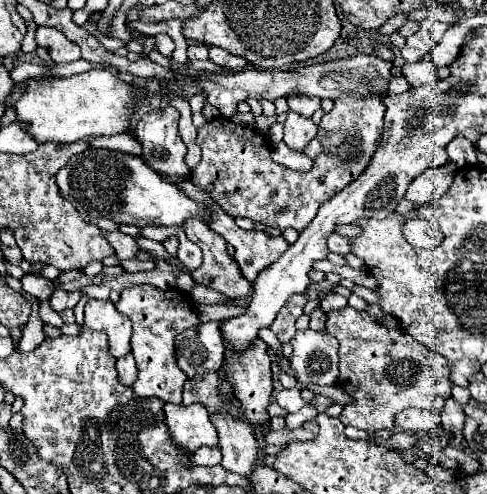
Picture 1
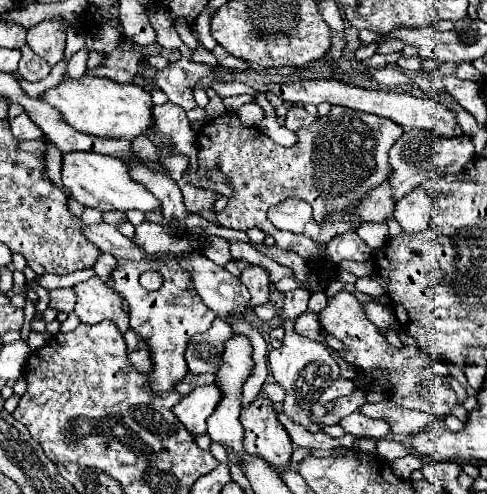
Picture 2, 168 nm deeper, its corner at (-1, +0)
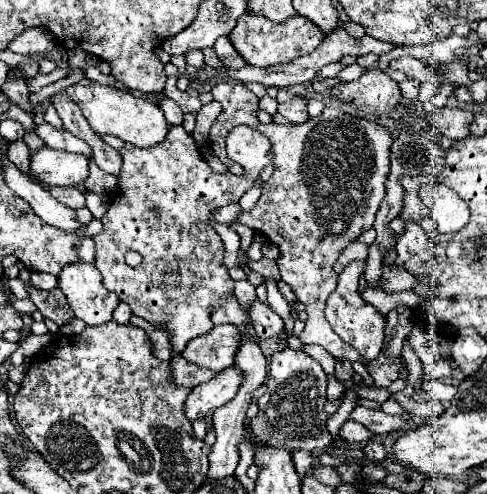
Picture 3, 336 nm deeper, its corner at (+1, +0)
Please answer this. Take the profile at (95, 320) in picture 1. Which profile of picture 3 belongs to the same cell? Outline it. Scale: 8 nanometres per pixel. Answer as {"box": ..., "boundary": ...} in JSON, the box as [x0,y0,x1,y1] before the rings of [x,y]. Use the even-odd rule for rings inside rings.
{"box":[58,262,120,326],"boundary":[[[86,262],[66,266],[58,274],[58,288],[66,294],[74,316],[89,326],[110,322],[120,302],[114,292],[104,288],[98,268]]]}

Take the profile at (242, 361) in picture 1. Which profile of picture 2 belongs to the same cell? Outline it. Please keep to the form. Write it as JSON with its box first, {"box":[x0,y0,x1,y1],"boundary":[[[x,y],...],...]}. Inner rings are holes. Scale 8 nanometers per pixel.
{"box":[240,394,292,468],"boundary":[[[260,394],[260,398],[242,410],[240,424],[244,428],[244,450],[262,458],[272,468],[288,466],[292,456],[292,440],[286,428],[276,420],[272,402]]]}

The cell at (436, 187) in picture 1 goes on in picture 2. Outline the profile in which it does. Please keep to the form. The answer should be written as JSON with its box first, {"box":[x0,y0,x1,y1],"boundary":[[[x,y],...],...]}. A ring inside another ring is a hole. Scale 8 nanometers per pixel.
{"box":[394,186,434,234],"boundary":[[[418,186],[396,204],[394,220],[402,226],[406,234],[416,234],[428,230],[432,212],[434,212],[432,198],[426,194],[424,188]]]}

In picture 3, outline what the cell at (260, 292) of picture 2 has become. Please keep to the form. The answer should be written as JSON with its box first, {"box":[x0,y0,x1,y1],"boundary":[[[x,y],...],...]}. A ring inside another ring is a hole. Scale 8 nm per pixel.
{"box":[250,298,284,340],"boundary":[[[256,298],[250,304],[250,320],[252,320],[252,326],[260,338],[276,340],[278,336],[284,334],[282,318],[274,312],[274,308],[270,304],[262,302],[260,298]]]}

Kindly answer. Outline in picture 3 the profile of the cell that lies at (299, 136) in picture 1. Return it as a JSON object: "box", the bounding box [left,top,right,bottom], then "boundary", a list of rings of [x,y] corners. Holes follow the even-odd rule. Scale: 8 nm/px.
{"box":[278,98,308,124],"boundary":[[[294,98],[288,102],[278,104],[278,112],[290,122],[290,124],[302,124],[308,120],[308,108],[304,98]]]}

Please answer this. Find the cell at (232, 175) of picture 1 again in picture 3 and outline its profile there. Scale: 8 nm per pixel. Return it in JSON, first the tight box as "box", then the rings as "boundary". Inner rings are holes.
{"box":[208,82,392,364],"boundary":[[[220,82],[212,88],[212,96],[214,96],[214,100],[218,100],[222,104],[222,112],[210,130],[208,142],[210,142],[210,148],[214,150],[214,154],[230,168],[232,174],[244,174],[243,168],[226,156],[226,136],[230,134],[230,130],[234,126],[238,126],[238,124],[252,126],[272,142],[274,174],[268,182],[264,182],[262,196],[256,202],[256,206],[248,212],[242,210],[242,214],[238,216],[238,222],[252,228],[254,232],[264,234],[270,242],[274,242],[278,246],[280,256],[278,256],[276,264],[280,268],[282,280],[292,286],[296,298],[302,304],[306,304],[306,312],[308,312],[306,326],[298,338],[304,344],[322,346],[338,360],[350,360],[350,362],[360,360],[366,364],[366,360],[330,328],[330,324],[324,320],[324,308],[326,308],[328,294],[334,292],[336,284],[338,284],[338,274],[334,272],[334,264],[336,264],[340,252],[352,240],[356,240],[362,232],[370,230],[374,224],[374,214],[384,198],[384,180],[386,180],[386,174],[390,168],[388,152],[392,146],[392,132],[374,120],[350,116],[338,108],[326,108],[318,118],[310,118],[308,122],[296,124],[296,126],[294,124],[286,124],[286,126],[260,124],[256,120],[258,98],[242,82]]]}

